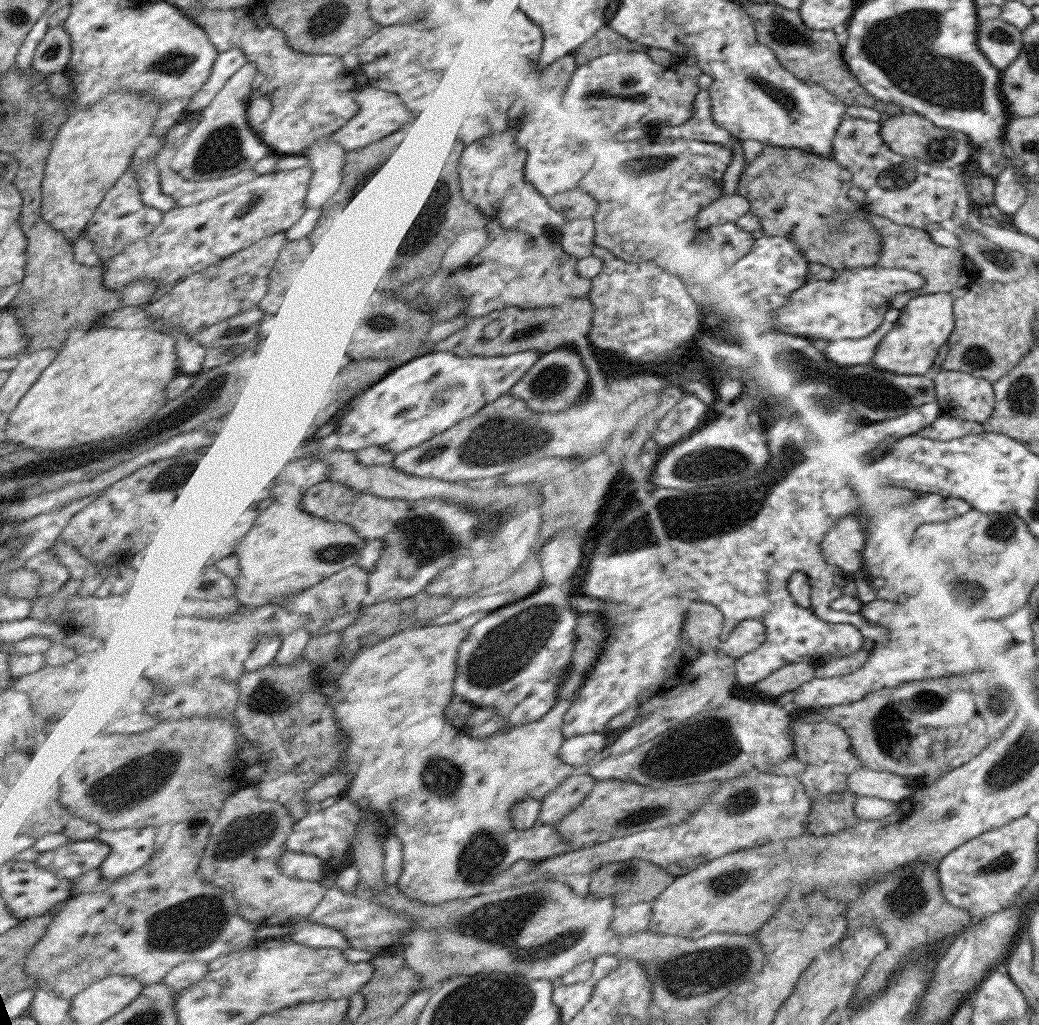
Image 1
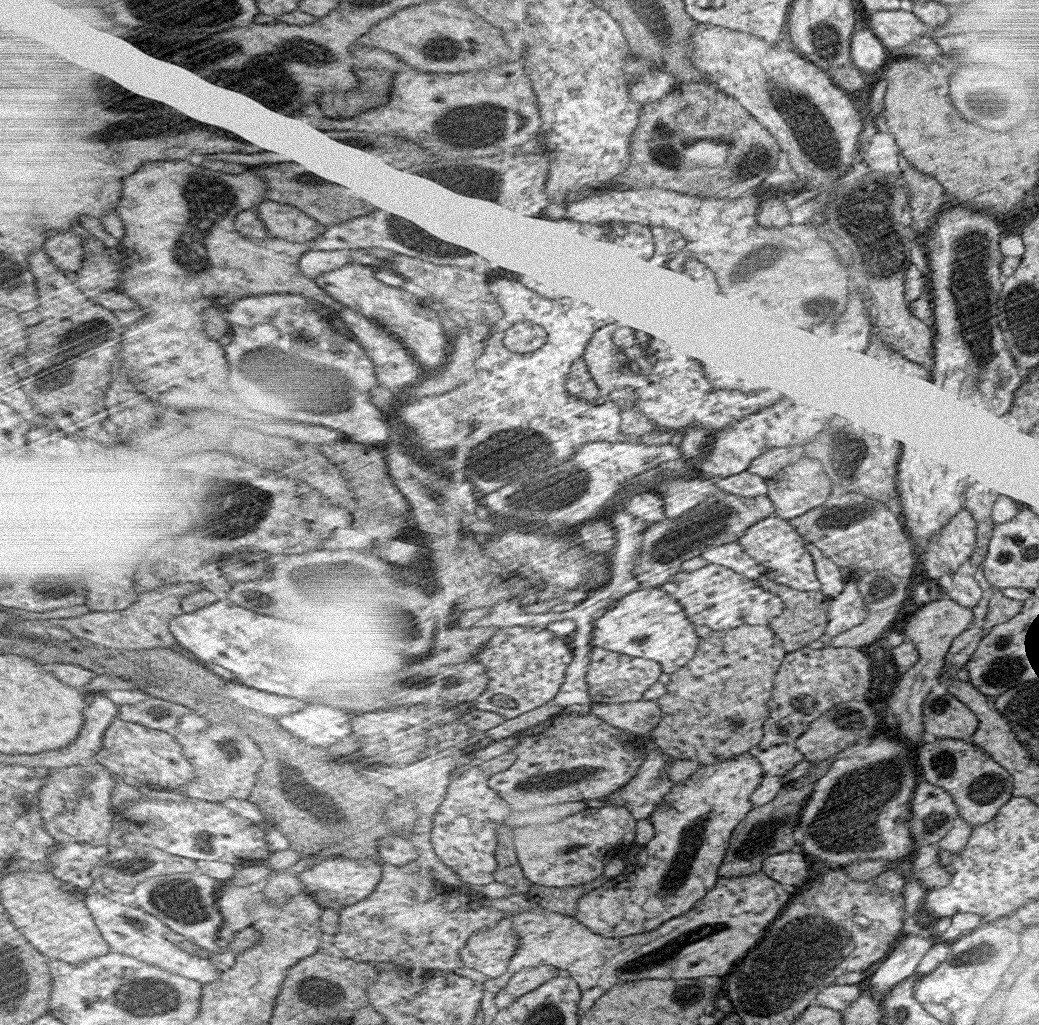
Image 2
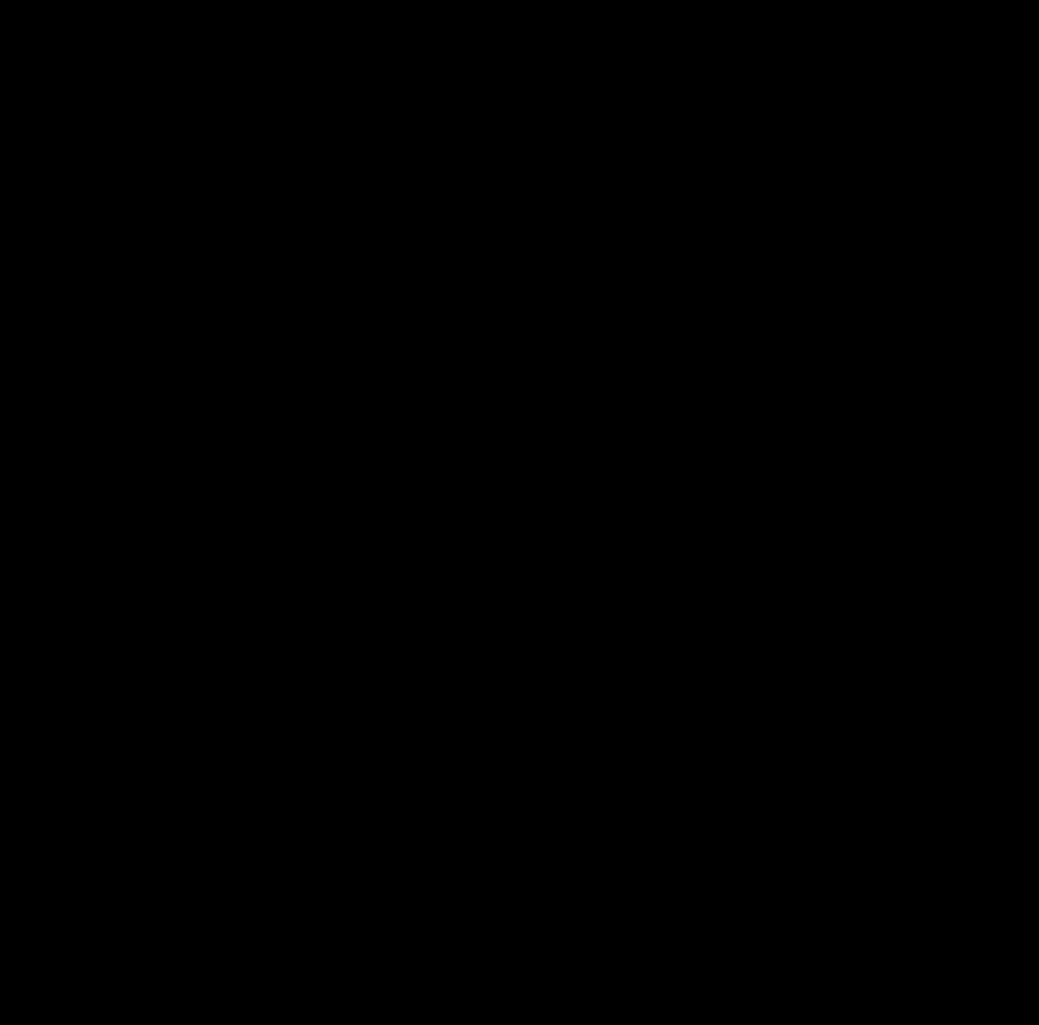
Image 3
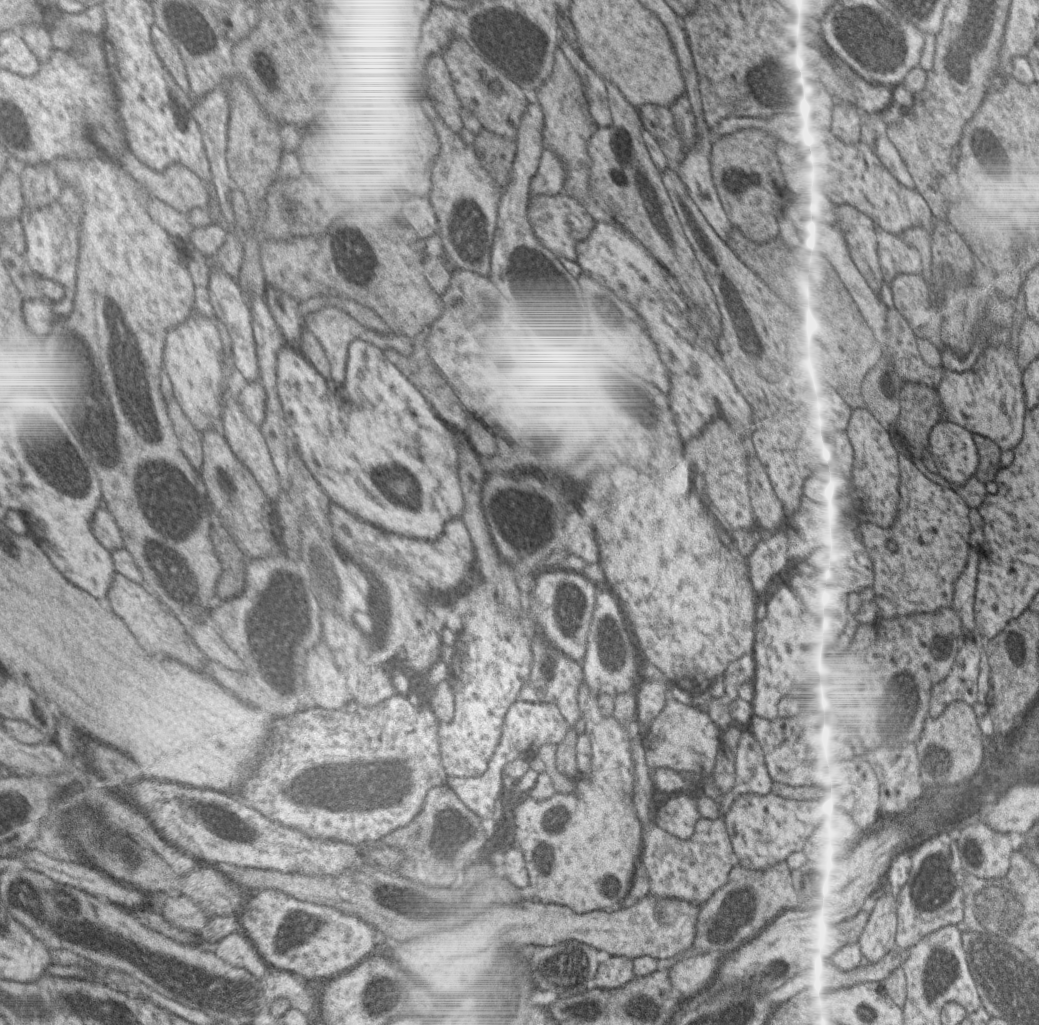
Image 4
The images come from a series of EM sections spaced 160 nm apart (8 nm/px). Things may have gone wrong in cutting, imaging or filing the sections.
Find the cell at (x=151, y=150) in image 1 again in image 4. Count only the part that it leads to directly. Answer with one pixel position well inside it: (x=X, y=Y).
(x=866, y=34)

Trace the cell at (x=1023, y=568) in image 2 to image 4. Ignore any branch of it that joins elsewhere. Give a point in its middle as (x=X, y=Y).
(x=869, y=1005)

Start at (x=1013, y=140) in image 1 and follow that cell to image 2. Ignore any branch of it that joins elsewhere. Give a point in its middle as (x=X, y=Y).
(x=945, y=716)

